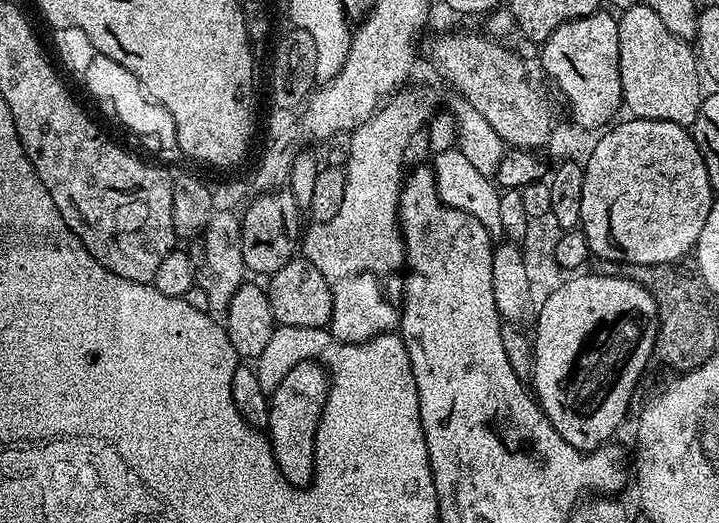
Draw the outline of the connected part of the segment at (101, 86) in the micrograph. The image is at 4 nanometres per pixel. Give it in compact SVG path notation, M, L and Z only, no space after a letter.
M96 53L88 68L82 75L82 81L90 95L94 96L99 104L110 110L114 109L115 118L128 129L142 136L156 136L163 149L177 145L177 130L174 129L174 118L164 106L148 97L134 74L124 66L115 62L106 55Z

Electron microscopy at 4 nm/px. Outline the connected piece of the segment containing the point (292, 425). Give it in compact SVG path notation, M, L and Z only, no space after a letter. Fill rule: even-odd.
M320 361L298 362L298 366L294 366L294 370L289 370L286 378L282 378L282 382L278 382L266 404L266 411L268 410L266 435L269 444L272 445L272 457L281 477L289 480L296 488L307 488L312 483L316 431L328 401L329 387L328 370Z

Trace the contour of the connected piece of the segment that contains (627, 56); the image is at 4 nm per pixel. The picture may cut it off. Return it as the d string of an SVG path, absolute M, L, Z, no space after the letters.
M642 2L636 3L634 6L623 9L618 16L618 70L622 74L622 98L624 99L623 107L629 108L631 115L638 120L661 120L662 122L674 122L690 126L694 122L694 118L700 109L700 101L702 99L702 91L700 92L700 80L702 81L702 73L700 66L696 62L696 53L693 45L689 41L684 40L681 36L670 34L670 30L666 30L666 25L658 18L658 14L654 14L654 10L650 10L650 6L646 6Z

